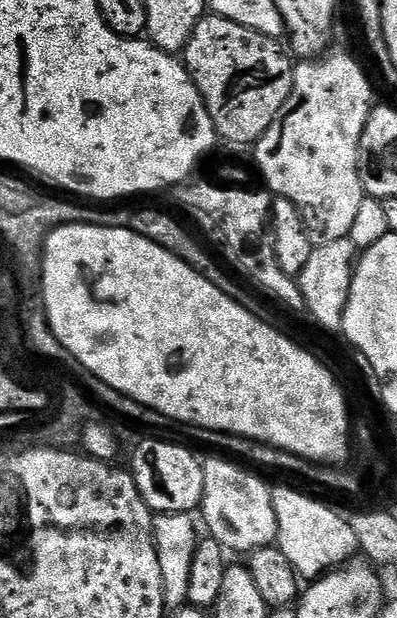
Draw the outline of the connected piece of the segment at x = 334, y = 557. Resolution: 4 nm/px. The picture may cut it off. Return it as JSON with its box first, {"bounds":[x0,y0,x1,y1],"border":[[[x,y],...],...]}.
{"bounds":[272,485,359,579],"border":[[[282,485],[272,492],[272,507],[276,507],[278,520],[278,540],[276,548],[292,563],[299,578],[317,579],[323,573],[346,564],[359,552],[356,535],[352,532],[349,520],[341,517],[334,509],[329,509],[322,501],[317,501],[309,492],[289,489]]]}

